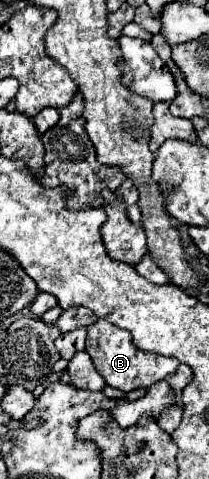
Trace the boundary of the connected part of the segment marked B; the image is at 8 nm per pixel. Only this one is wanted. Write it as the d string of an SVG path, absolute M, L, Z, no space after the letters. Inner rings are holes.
M98 319L88 327L88 339L86 339L86 353L90 355L96 371L104 377L104 381L120 389L124 393L140 387L150 387L158 381L162 381L166 375L174 373L174 369L180 365L178 359L174 357L164 357L164 355L154 355L146 351L138 351L136 345L130 339L130 333L124 329L118 329L116 325L108 323L106 319Z

